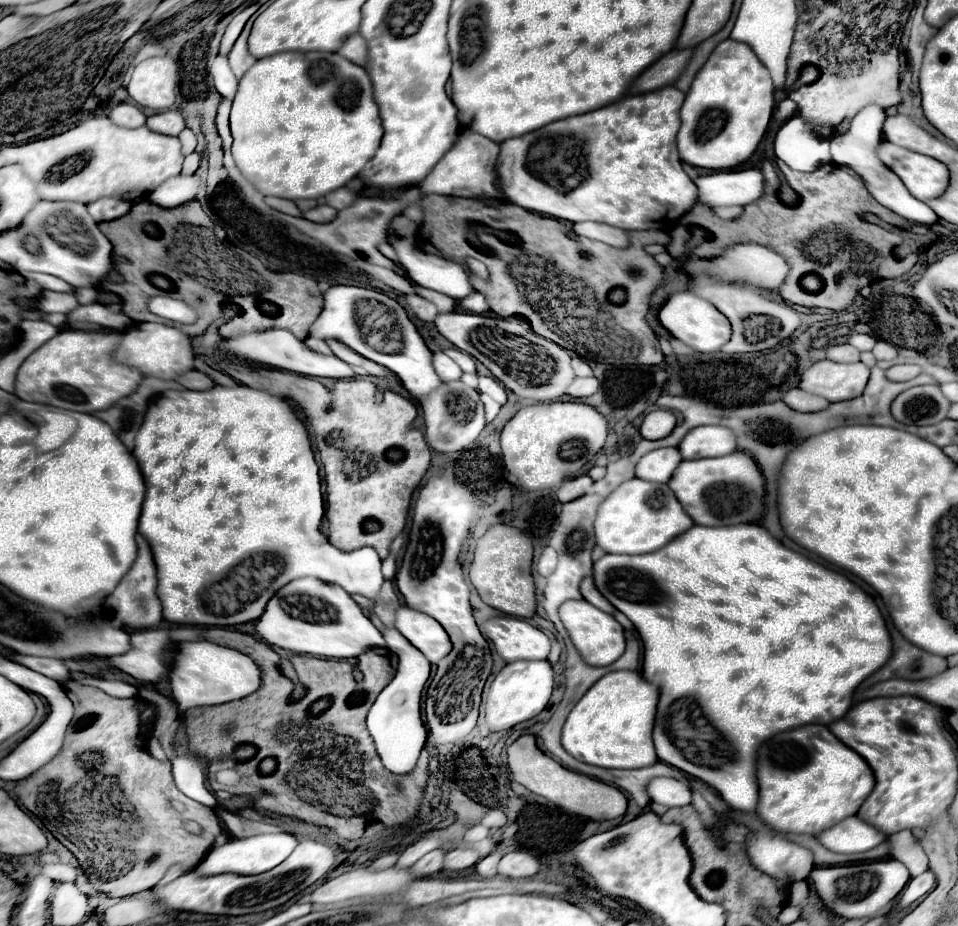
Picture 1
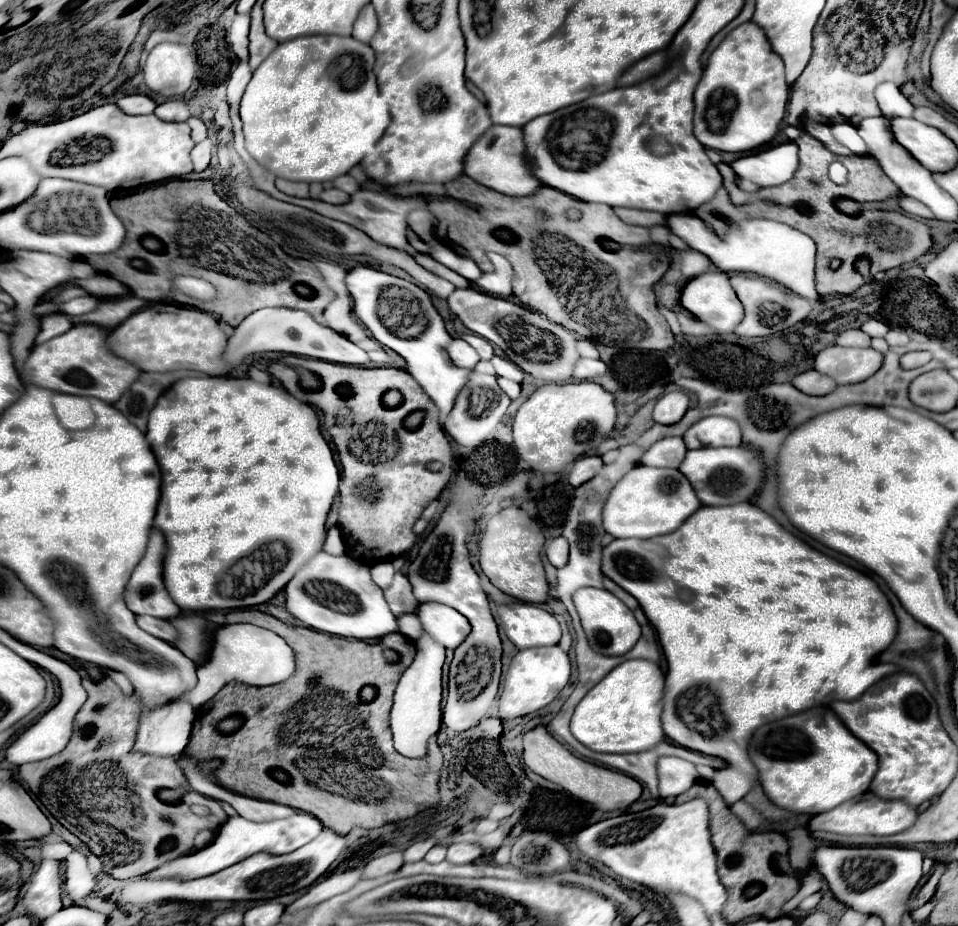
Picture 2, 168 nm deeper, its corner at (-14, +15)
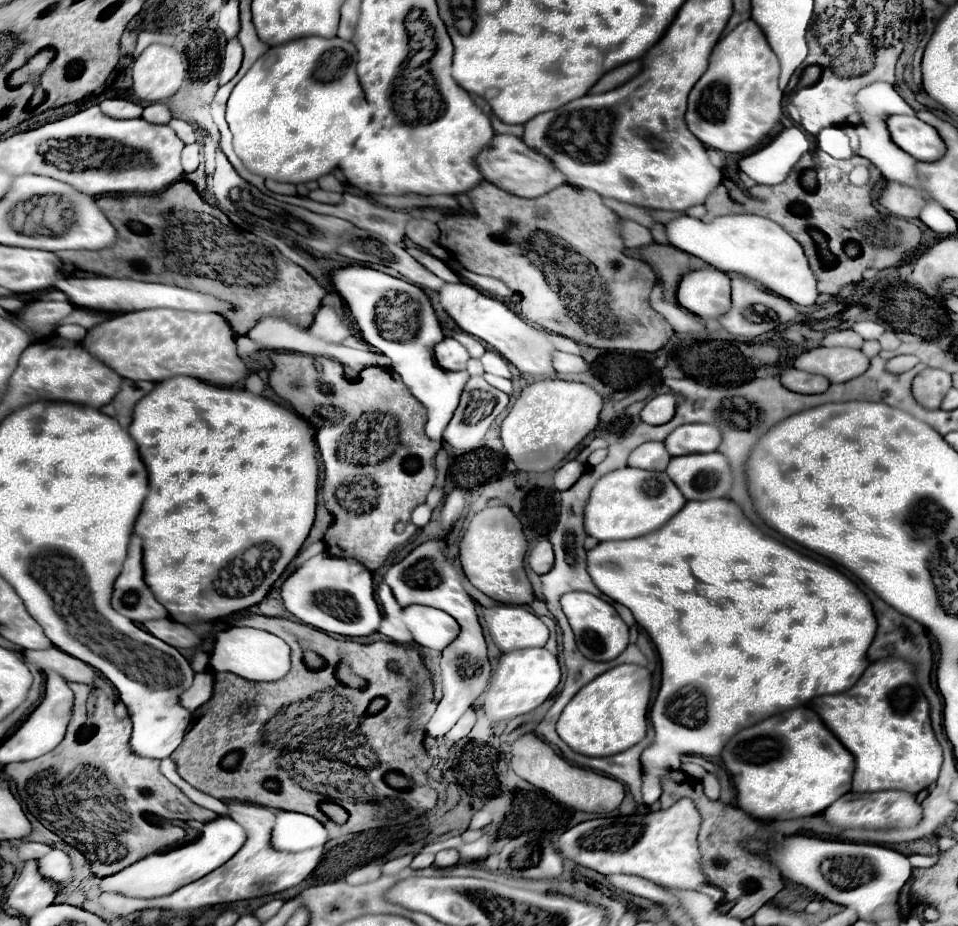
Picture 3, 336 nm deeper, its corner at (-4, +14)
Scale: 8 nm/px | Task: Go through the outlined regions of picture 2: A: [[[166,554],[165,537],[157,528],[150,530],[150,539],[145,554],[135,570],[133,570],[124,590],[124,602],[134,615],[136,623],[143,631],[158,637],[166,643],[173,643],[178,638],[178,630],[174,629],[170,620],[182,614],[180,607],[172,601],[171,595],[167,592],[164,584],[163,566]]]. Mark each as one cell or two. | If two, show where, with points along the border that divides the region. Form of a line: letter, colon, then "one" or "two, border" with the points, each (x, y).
A: two, border (136, 616), (149, 614), (169, 620)

